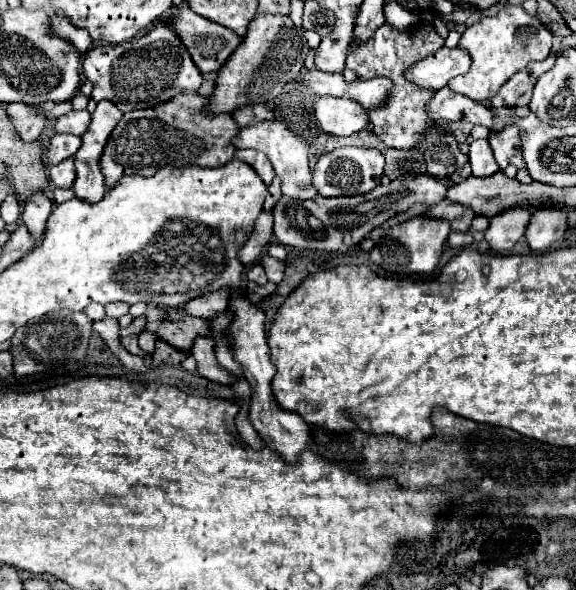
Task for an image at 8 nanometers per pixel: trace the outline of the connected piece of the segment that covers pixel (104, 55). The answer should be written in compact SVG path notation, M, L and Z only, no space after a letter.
M159 23L147 35L121 45L97 45L89 49L83 59L83 73L89 81L93 81L91 97L95 101L109 99L123 113L161 105L177 93L193 93L203 81L201 71L169 23Z

